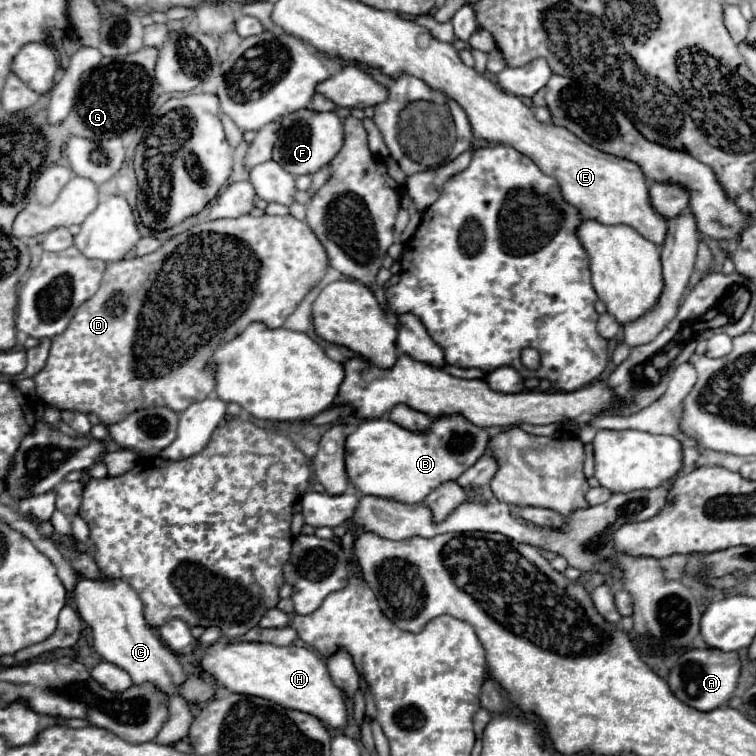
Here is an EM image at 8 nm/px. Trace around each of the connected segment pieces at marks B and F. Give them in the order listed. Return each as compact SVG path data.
M459 414L441 416L433 420L431 430L423 434L409 432L391 420L375 418L375 420L361 422L357 430L345 438L345 470L351 484L361 494L389 498L403 504L421 504L437 486L449 480L457 480L467 468L471 468L485 454L487 444L489 444L489 434L483 428L467 422Z
M303 108L279 120L279 136L273 148L273 160L283 170L295 176L315 174L337 156L341 146L343 146L343 120L335 112L315 112L311 108Z

